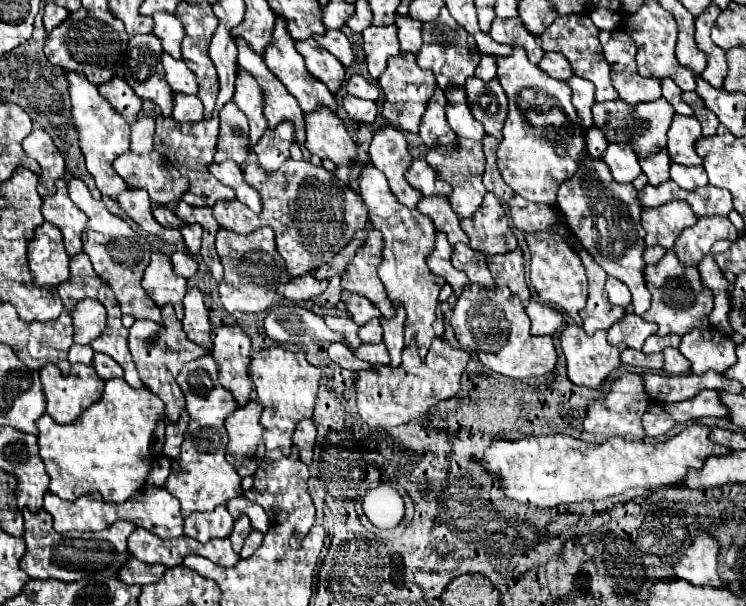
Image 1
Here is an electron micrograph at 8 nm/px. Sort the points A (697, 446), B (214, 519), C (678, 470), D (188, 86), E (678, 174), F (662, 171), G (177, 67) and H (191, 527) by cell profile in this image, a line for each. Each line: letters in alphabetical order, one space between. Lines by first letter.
A C
B H
D G
E
F

